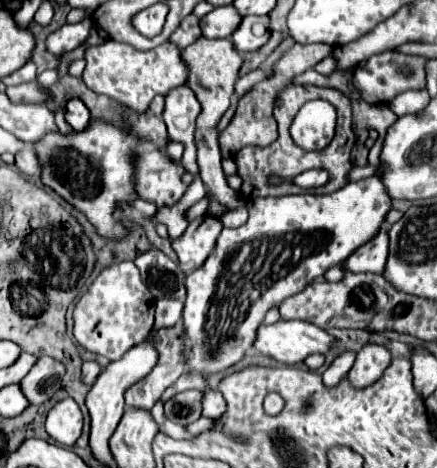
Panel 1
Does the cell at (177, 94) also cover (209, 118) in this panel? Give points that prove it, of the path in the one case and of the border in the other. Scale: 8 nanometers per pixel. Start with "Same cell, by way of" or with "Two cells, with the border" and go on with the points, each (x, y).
Two cells, with the border (187, 84), (201, 105), (200, 114), (195, 122), (194, 133), (197, 147), (197, 164), (201, 179)

